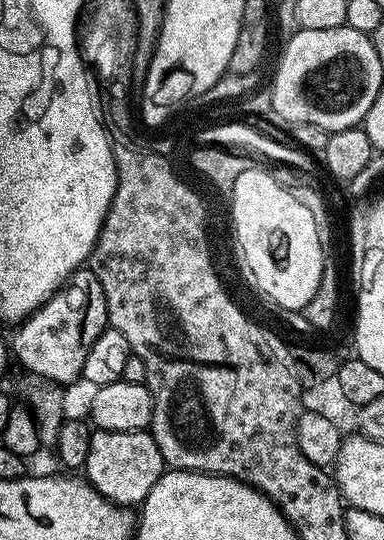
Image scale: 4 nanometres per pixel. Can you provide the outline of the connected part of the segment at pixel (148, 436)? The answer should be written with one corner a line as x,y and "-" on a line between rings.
93,431
90,438
90,454
86,454
82,472
87,483
98,490
111,504
139,506
143,504
154,482
166,471
158,442
154,442
151,431
102,432

